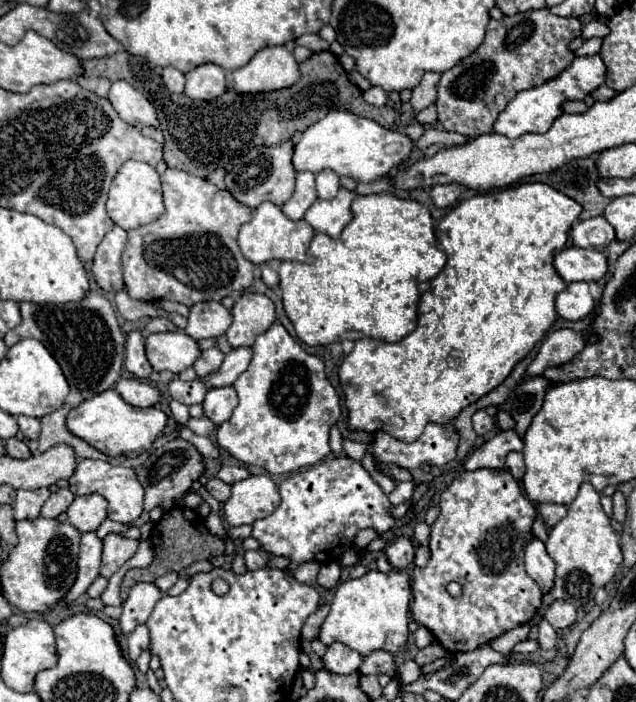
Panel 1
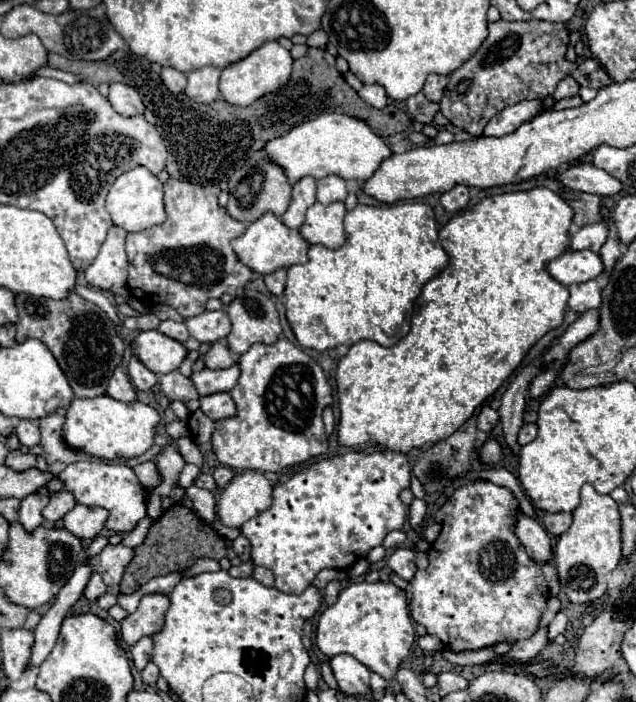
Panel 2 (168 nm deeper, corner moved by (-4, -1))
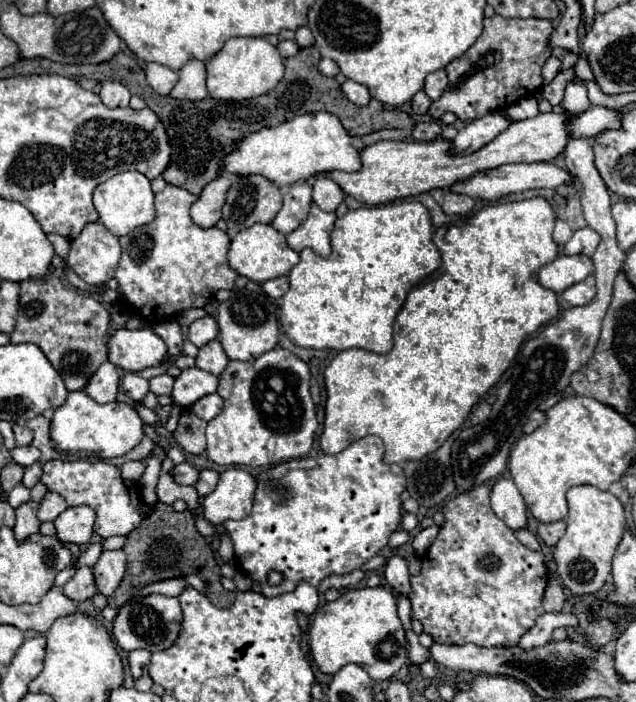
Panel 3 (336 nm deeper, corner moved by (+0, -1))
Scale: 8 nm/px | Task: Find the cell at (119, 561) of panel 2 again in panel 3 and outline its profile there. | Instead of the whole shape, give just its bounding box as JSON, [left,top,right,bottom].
[92,550,126,598]

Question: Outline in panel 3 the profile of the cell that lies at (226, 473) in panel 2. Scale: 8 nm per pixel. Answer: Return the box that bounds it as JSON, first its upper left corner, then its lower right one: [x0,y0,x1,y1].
[194,470,218,498]

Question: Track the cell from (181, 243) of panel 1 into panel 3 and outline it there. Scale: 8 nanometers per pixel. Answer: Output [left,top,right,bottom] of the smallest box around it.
[116,184,238,324]

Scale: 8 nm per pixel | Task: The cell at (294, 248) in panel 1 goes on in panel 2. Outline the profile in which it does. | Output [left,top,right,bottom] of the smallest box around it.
[232,212,310,276]

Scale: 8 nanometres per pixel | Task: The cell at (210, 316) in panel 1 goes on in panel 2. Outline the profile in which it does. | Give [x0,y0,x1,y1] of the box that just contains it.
[184,310,232,344]

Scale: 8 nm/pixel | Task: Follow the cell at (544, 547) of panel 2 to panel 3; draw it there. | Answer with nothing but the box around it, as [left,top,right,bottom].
[490,478,526,530]

